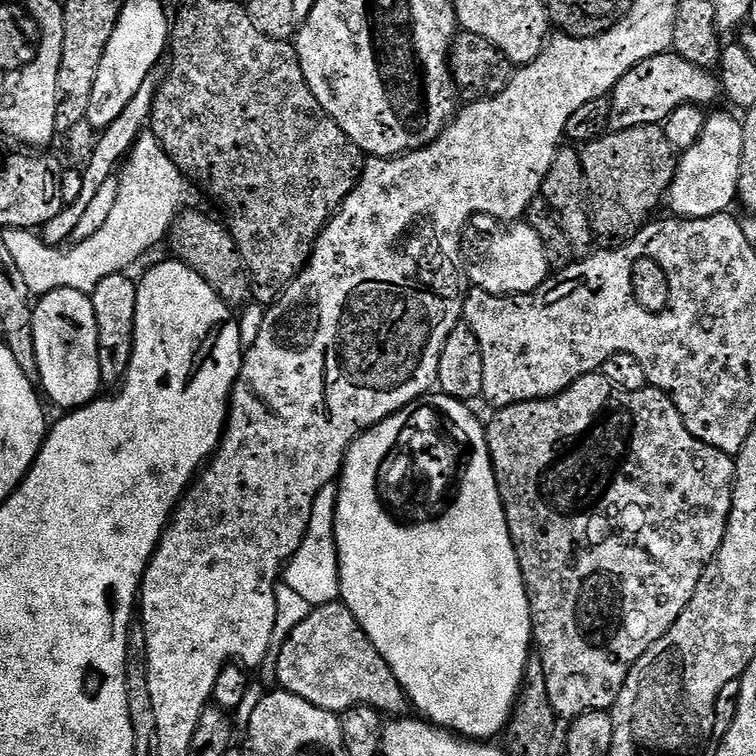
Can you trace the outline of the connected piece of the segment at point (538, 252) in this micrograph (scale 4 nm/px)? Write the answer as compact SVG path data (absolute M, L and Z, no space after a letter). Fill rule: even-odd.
M516 222L505 228L508 228L505 232L494 233L489 244L484 244L483 238L476 232L469 231L463 237L467 283L472 288L481 288L495 296L517 296L523 292L532 292L540 288L550 275L542 238L538 238L538 230L526 222Z

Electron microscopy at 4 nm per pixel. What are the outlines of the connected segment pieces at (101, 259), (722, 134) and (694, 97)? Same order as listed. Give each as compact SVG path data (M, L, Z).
M145 130L132 144L132 150L123 161L118 175L120 185L118 199L114 202L114 211L111 212L110 218L106 218L102 230L98 230L98 234L90 238L73 243L71 246L48 248L35 231L27 228L3 229L2 235L6 238L6 247L14 257L14 263L18 265L18 271L26 281L26 286L33 298L50 294L56 288L69 288L91 294L98 286L98 282L102 282L102 278L110 278L110 274L119 272L127 273L128 267L135 260L142 259L155 244L165 243L168 233L172 230L172 224L182 211L180 203L184 200L185 173L181 172L179 166L168 157L162 142L158 142L158 138L152 131Z
M731 111L716 112L707 117L704 129L694 146L679 157L676 177L668 188L666 208L673 217L710 218L727 213L737 203L738 166L742 166L742 126Z
M669 50L654 58L646 58L646 62L638 62L638 66L631 68L616 84L608 100L608 132L630 130L643 124L663 125L674 110L687 104L709 106L720 95L717 77L709 69L694 66Z

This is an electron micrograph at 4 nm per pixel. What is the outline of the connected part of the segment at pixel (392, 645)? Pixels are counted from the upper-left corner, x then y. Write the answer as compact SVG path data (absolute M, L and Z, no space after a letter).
M432 394L427 397L427 407L432 408L441 414L446 414L458 426L463 428L466 438L476 442L474 450L476 457L472 460L472 468L468 471L468 484L464 484L464 496L460 496L460 504L452 508L452 516L448 520L440 520L440 524L428 524L428 528L416 528L410 522L401 522L397 520L388 520L384 512L380 512L380 504L376 504L376 492L372 492L372 479L376 477L376 467L381 465L381 459L388 448L392 448L392 442L396 440L396 435L406 419L406 414L395 412L393 416L387 416L382 422L378 422L373 428L368 428L350 447L344 456L344 467L340 469L338 477L338 502L336 503L336 521L334 530L336 531L336 549L338 550L338 562L340 563L340 600L354 614L354 618L366 630L372 645L386 658L386 662L394 670L394 678L402 686L402 690L408 695L409 705L413 709L417 708L419 715L427 723L445 729L461 738L475 740L477 742L488 742L505 731L508 721L512 719L512 709L516 706L516 698L520 695L520 690L524 682L524 671L530 659L530 653L534 648L532 639L532 611L530 602L526 594L524 585L524 575L518 566L516 551L510 538L510 530L506 526L506 514L502 510L502 502L498 494L498 486L494 478L494 470L490 462L490 454L486 446L484 437L485 425L480 424L480 420L471 412L469 405L462 400L455 400L443 394Z

